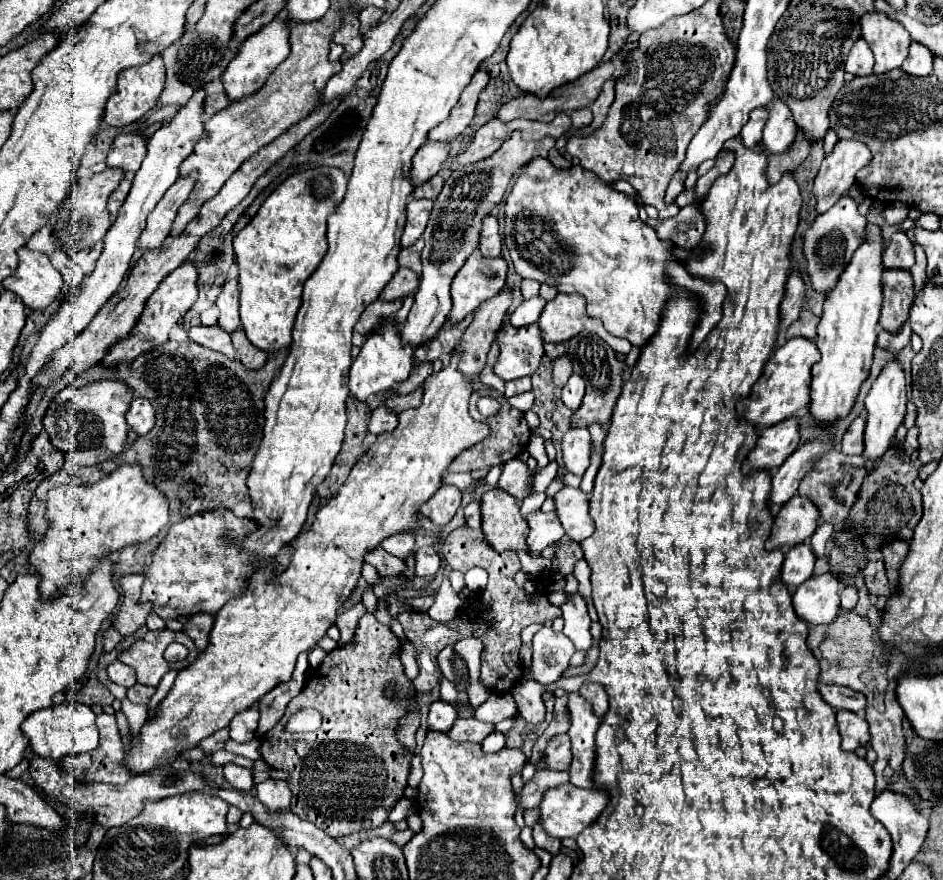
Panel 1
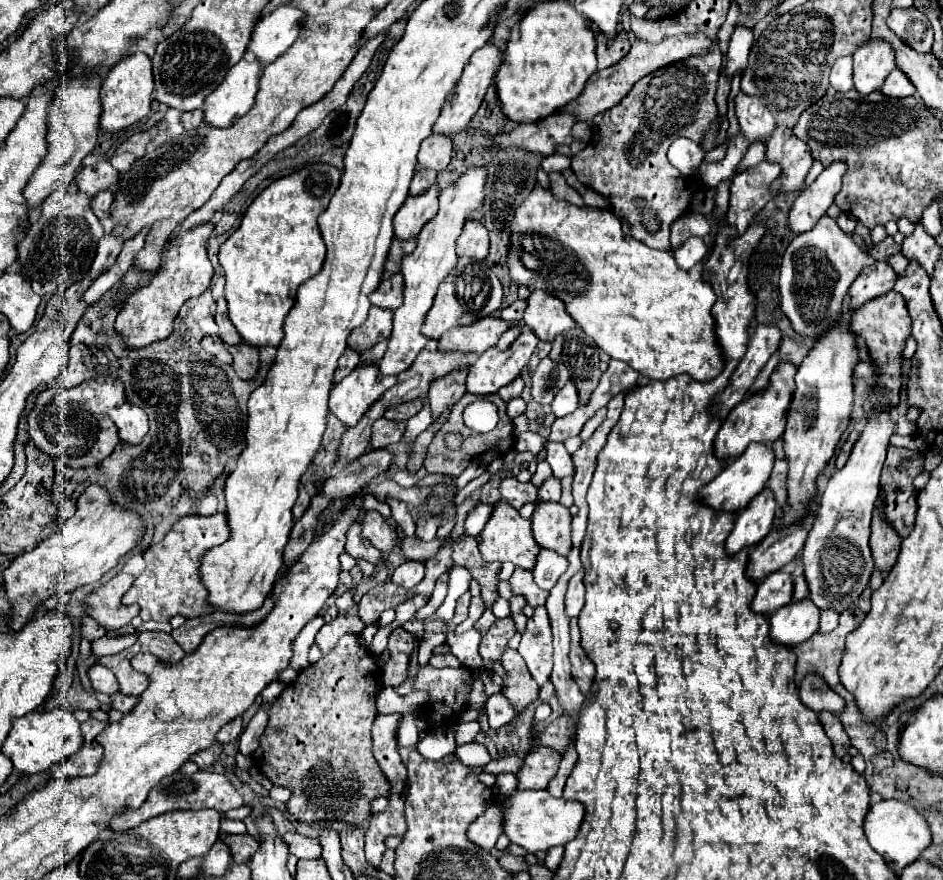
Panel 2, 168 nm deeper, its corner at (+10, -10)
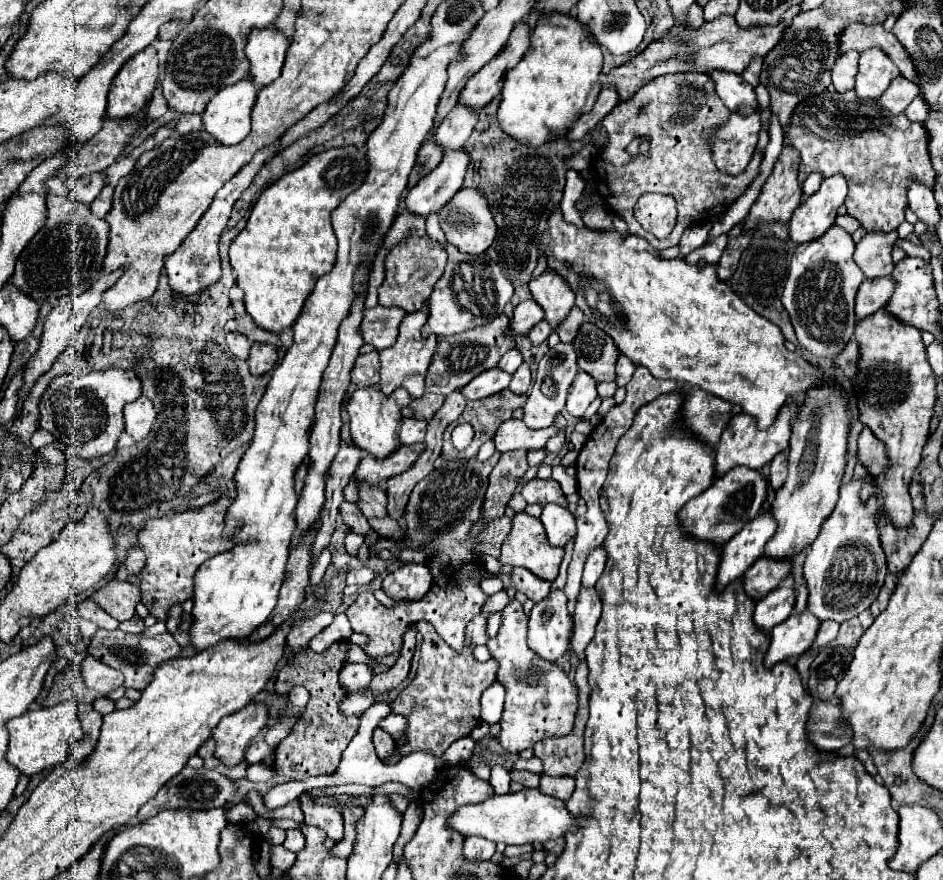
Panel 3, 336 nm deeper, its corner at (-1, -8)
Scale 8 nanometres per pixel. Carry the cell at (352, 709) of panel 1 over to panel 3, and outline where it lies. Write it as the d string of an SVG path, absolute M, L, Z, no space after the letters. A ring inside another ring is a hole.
M337 641L325 653L313 653L311 649L295 655L293 665L285 665L283 673L275 679L275 695L287 697L295 685L307 687L311 699L303 715L291 733L275 747L275 773L281 781L305 781L307 777L319 775L335 775L337 765L341 763L341 755L349 745L349 739L355 737L359 729L359 717L347 717L341 713L341 703L347 699L347 689L339 683L339 671L347 661L347 643Z

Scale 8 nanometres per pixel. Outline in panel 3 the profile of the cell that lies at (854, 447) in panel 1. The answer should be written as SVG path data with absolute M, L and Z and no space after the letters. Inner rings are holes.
M867 427L859 435L857 461L873 475L883 473L885 469L885 445Z

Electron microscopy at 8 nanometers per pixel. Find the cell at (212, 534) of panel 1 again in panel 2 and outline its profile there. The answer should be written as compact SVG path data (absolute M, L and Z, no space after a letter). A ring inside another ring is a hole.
M214 513L210 517L186 515L178 519L160 543L150 545L142 553L146 569L124 595L124 603L138 603L142 621L170 621L174 615L184 615L186 619L208 615L212 609L206 603L208 591L200 583L200 555L204 555L206 549L224 543L228 537L230 529L224 513Z

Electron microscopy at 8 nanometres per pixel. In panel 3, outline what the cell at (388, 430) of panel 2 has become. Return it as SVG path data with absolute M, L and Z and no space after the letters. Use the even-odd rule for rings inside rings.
M403 417L401 419L401 427L399 427L399 441L403 445L411 445L411 443L423 441L423 437L425 437L425 425L427 425L427 421Z

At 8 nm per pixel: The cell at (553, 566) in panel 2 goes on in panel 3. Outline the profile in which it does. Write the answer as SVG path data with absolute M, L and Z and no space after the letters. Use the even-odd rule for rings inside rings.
M553 589L531 609L527 645L541 659L555 663L569 647L567 637L571 627L573 621L567 613L567 597L561 589Z

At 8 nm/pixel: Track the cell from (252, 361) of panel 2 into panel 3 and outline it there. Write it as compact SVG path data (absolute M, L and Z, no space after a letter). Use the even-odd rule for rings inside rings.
M253 343L251 353L249 353L249 369L253 375L265 375L273 369L277 361L277 347L267 345L267 343Z

